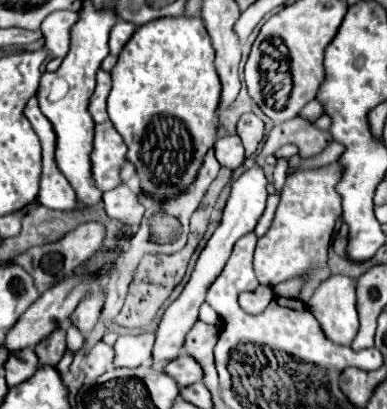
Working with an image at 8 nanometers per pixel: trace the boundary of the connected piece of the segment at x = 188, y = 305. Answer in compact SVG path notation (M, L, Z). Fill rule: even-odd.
M254 165L254 167L246 169L246 171L232 183L232 193L230 193L228 203L226 203L226 207L224 207L224 215L222 215L222 221L220 221L218 229L214 231L214 235L208 239L206 247L202 249L202 253L200 253L200 257L198 257L198 261L196 261L196 267L194 267L188 283L184 285L180 297L178 297L174 303L170 303L170 307L168 307L168 309L164 311L164 315L162 315L162 321L160 321L158 331L156 331L154 351L152 351L152 353L154 353L154 363L158 363L158 361L172 361L172 359L178 357L178 349L184 345L186 333L192 329L192 325L194 325L196 319L198 319L198 309L200 309L200 305L202 305L204 299L206 299L206 291L208 291L210 285L216 281L216 277L220 275L224 263L228 261L228 257L230 257L230 253L232 253L234 243L236 243L242 235L254 231L258 219L262 217L262 215L256 215L254 211L266 207L266 197L268 197L266 185L268 185L268 181L266 181L264 171L262 171L260 165Z

